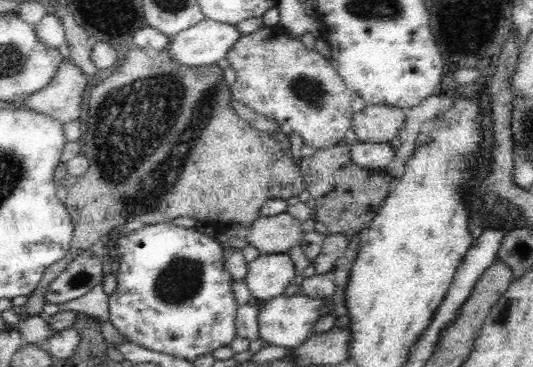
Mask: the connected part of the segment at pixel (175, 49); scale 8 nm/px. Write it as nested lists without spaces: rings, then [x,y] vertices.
[[[204,18],[170,40],[168,55],[183,66],[209,66],[225,58],[241,35],[236,24]]]

